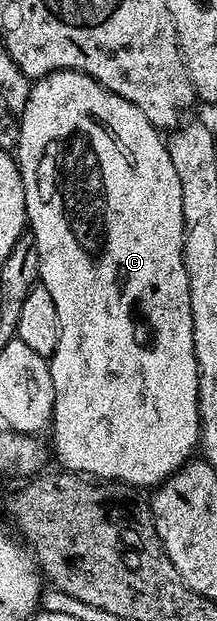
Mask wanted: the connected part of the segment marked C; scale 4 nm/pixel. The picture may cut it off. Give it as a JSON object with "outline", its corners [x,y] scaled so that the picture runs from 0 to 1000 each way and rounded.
{"outline":[[[244,114],[221,118],[194,127],[152,129],[138,142],[138,155],[124,166],[92,180],[92,203],[83,208],[83,227],[74,232],[74,261],[83,275],[101,280],[111,291],[111,324],[120,325],[120,356],[134,377],[157,380],[166,407],[175,409],[175,448],[184,459],[221,465],[240,477],[240,491],[258,491],[258,510],[276,523],[276,543],[258,562],[221,573],[235,594],[240,615],[253,620],[253,652],[249,670],[240,676],[240,692],[249,691],[249,733],[290,746],[309,760],[410,768],[433,775],[521,775],[558,778],[604,787],[631,784],[677,784],[705,787],[747,778],[765,770],[820,757],[899,731],[903,721],[922,713],[922,689],[912,686],[912,589],[903,588],[903,568],[885,556],[885,491],[866,485],[866,440],[839,419],[839,380],[857,370],[848,362],[848,337],[839,335],[839,312],[829,311],[829,285],[811,285],[811,266],[793,266],[783,258],[783,238],[760,222],[742,224],[733,206],[705,205],[571,156],[525,153],[488,140],[465,140],[419,121],[392,121],[382,114]]]}

